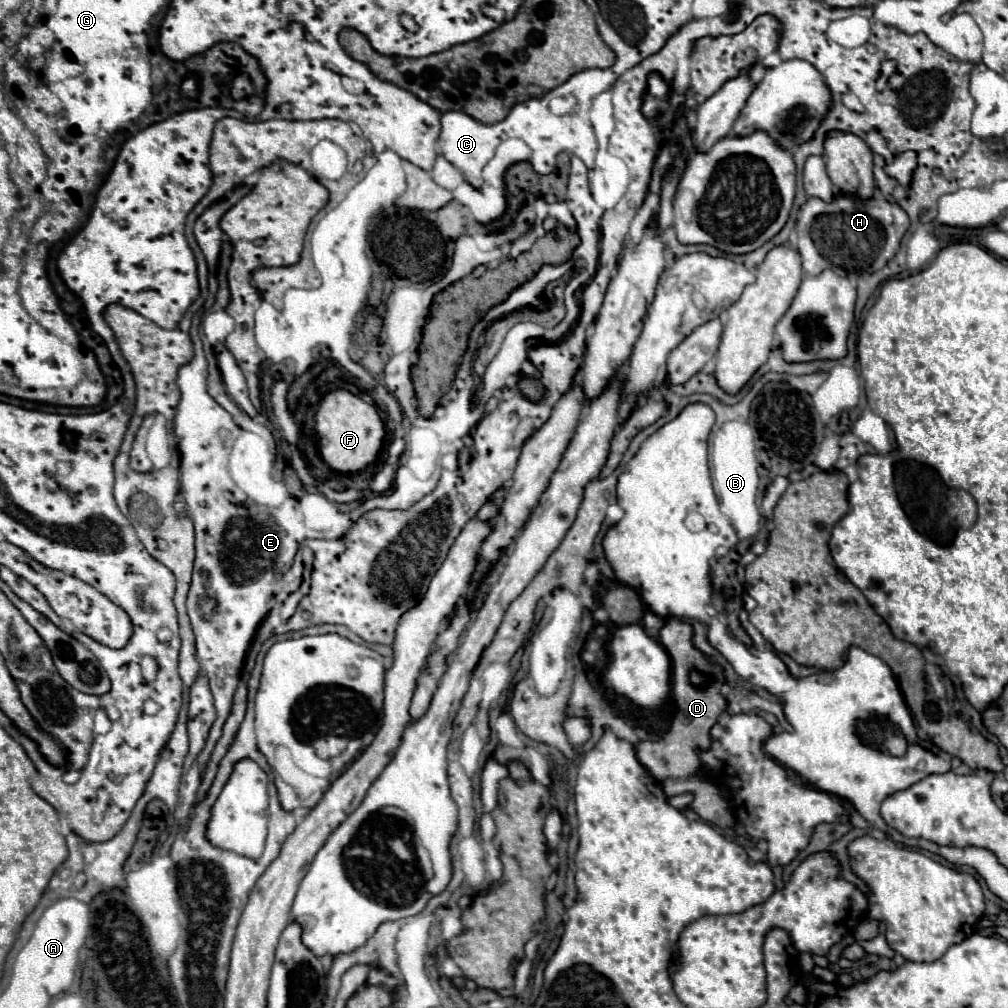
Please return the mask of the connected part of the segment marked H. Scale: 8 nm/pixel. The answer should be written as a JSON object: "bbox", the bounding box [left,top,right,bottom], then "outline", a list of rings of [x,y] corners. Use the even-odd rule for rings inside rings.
{"bbox":[796,194,910,276],"outline":[[[838,194],[826,204],[818,198],[810,198],[800,210],[796,228],[796,248],[802,258],[802,270],[810,276],[818,276],[824,270],[832,270],[838,276],[874,274],[894,258],[908,226],[910,220],[906,212],[886,200],[860,200],[856,196]]]}

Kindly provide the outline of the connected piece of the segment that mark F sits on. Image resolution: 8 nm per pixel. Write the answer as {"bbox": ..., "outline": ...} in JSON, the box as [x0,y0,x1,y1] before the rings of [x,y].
{"bbox":[316,390,385,474],"outline":[[[348,390],[330,392],[316,412],[316,434],[318,450],[322,460],[340,474],[352,474],[364,470],[370,462],[375,462],[385,438],[385,424],[378,418],[376,410],[362,398],[350,394]]]}

